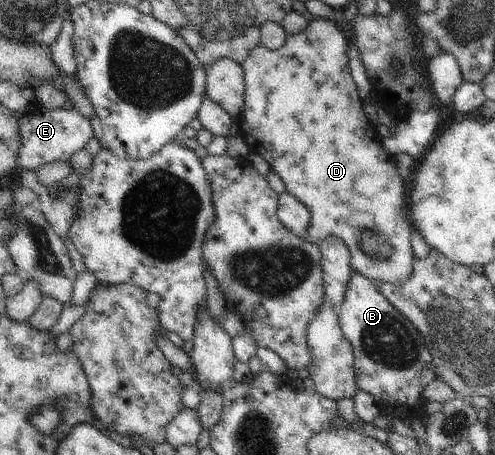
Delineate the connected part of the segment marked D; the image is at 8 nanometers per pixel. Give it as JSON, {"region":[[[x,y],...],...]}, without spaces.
{"region":[[[310,16],[308,26],[298,34],[287,37],[286,43],[278,50],[267,49],[263,44],[255,46],[247,59],[242,63],[244,69],[246,96],[244,110],[239,117],[240,133],[250,149],[259,154],[269,164],[273,173],[277,173],[285,184],[286,191],[295,196],[311,212],[309,240],[312,243],[320,242],[329,236],[337,236],[343,240],[351,252],[350,266],[354,273],[359,272],[370,280],[380,282],[400,283],[406,282],[414,269],[414,253],[410,242],[412,229],[408,219],[409,207],[405,201],[405,185],[403,178],[397,172],[395,156],[387,154],[381,148],[382,136],[376,126],[363,112],[363,100],[358,96],[358,89],[348,68],[348,41],[335,21],[329,18],[315,18]]]}

